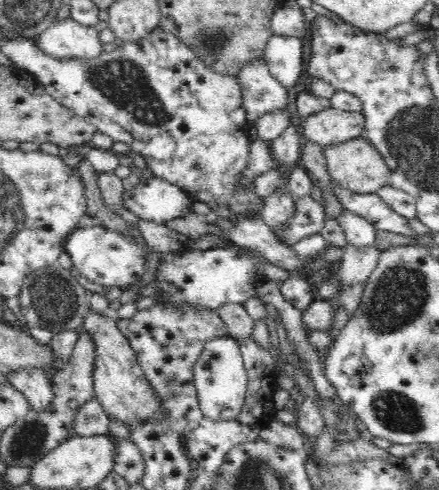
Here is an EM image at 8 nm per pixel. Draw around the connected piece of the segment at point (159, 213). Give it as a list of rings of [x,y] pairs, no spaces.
[[[142,177],[139,185],[136,189],[133,189],[130,193],[125,193],[125,204],[127,208],[133,211],[139,218],[145,218],[147,220],[153,220],[161,224],[166,224],[171,219],[191,215],[189,204],[191,203],[191,197],[187,193],[180,189],[177,185],[172,185],[169,181],[164,181],[159,177]]]

